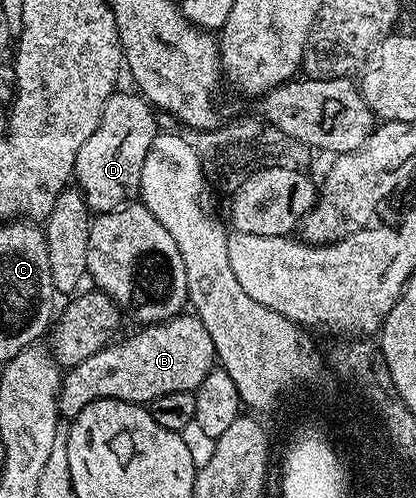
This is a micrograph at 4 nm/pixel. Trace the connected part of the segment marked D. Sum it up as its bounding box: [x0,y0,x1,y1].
[73,93,157,214]

